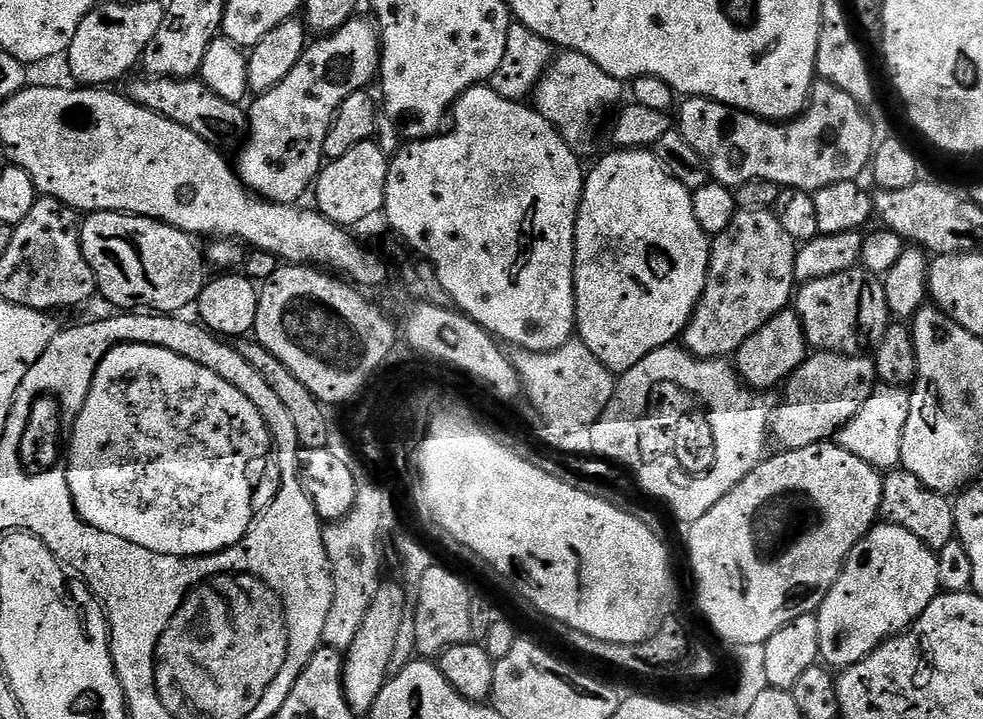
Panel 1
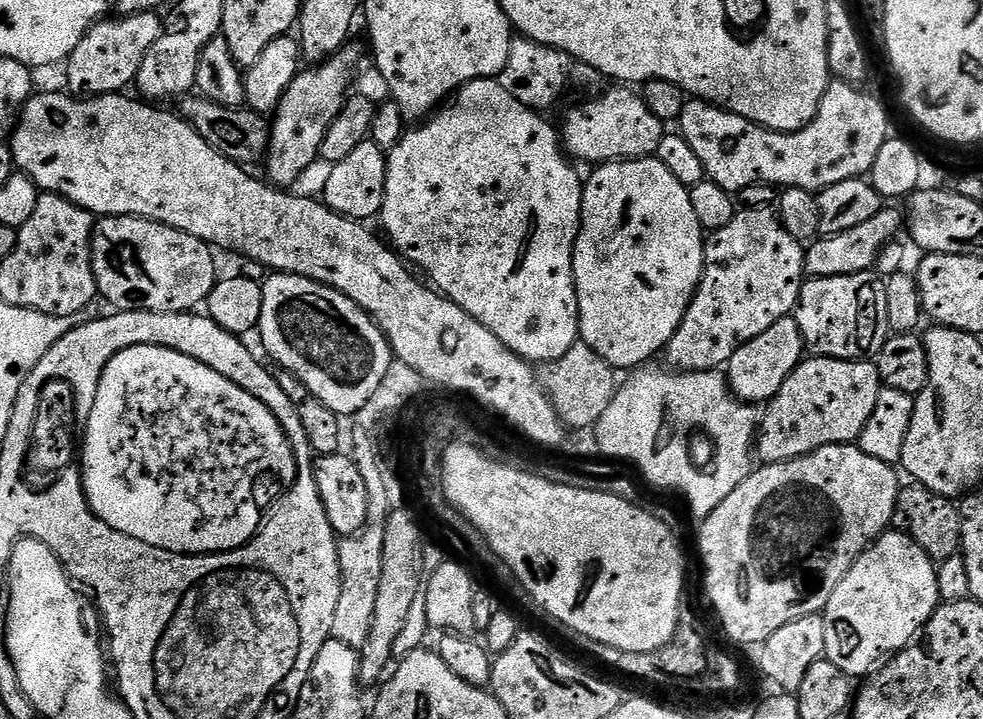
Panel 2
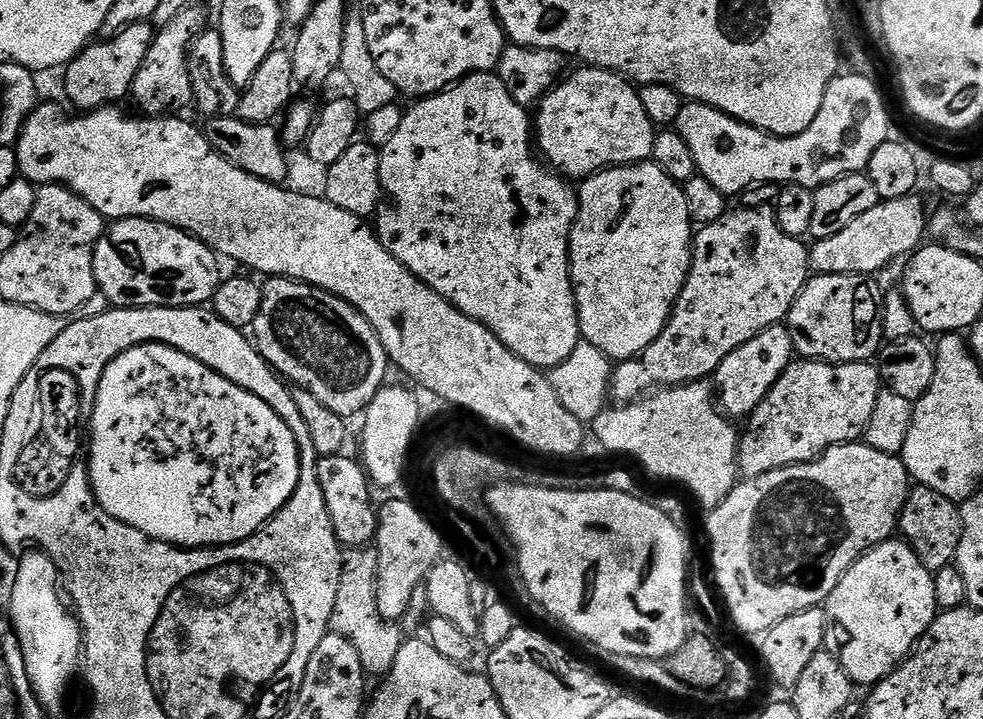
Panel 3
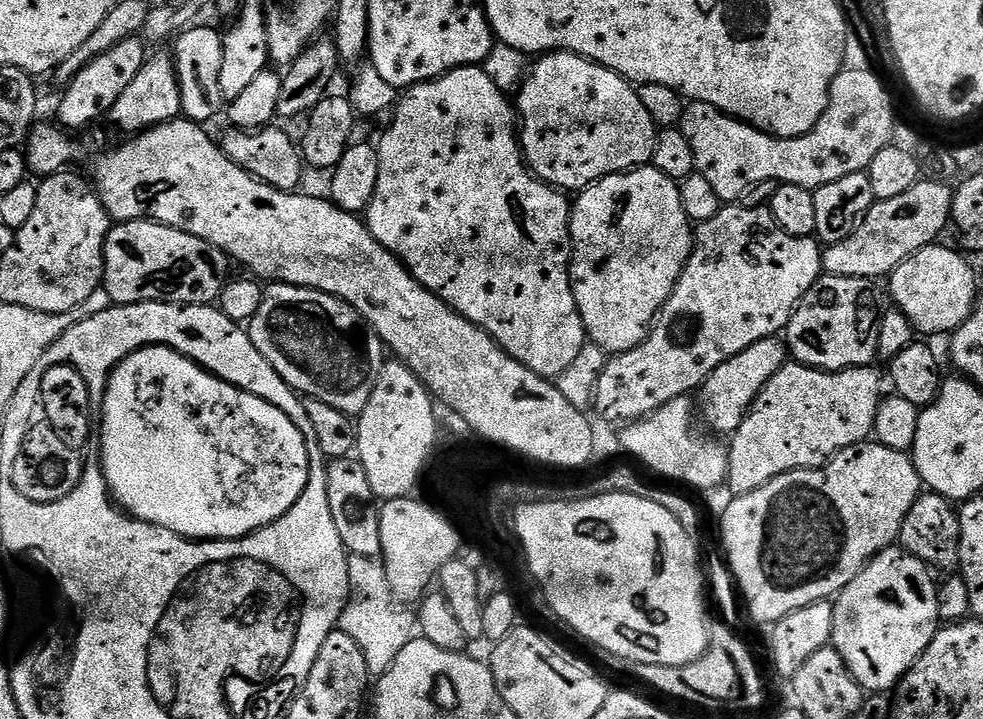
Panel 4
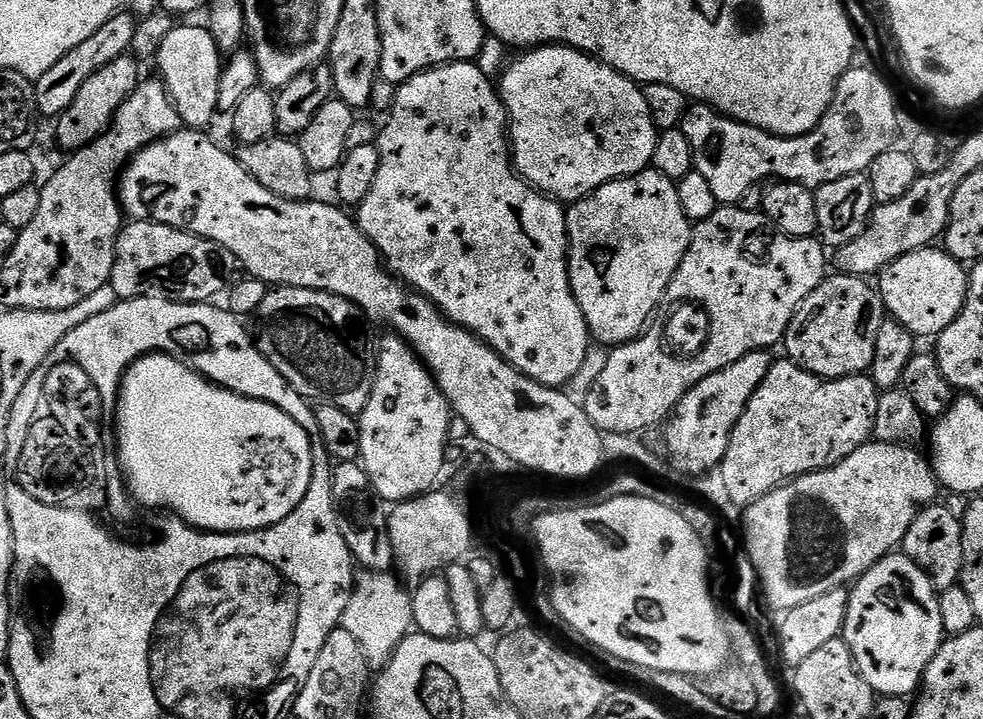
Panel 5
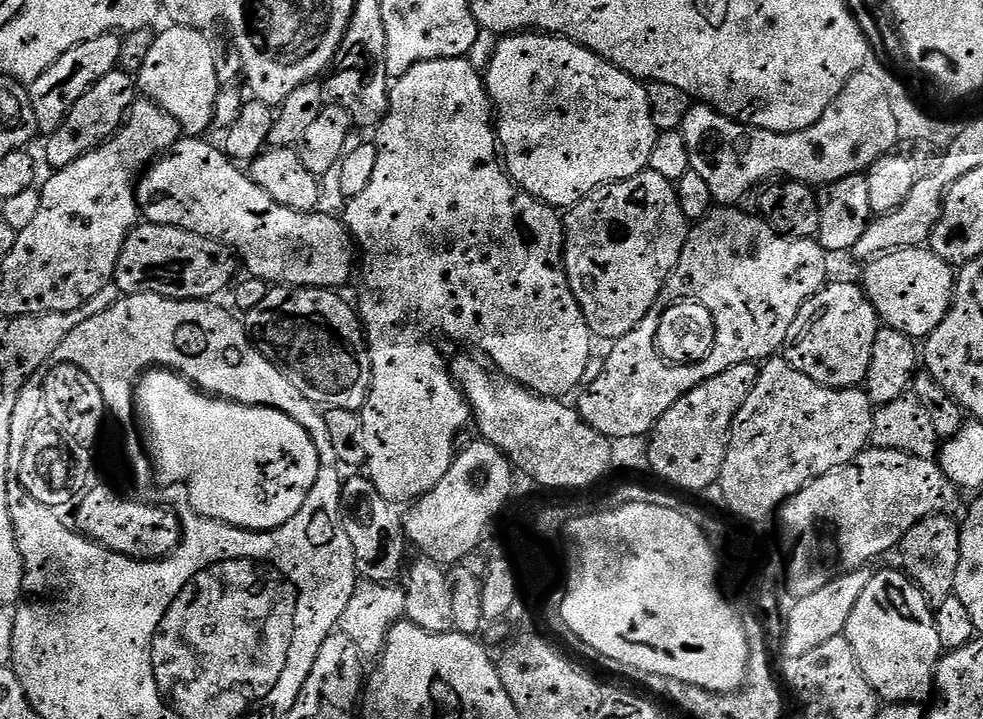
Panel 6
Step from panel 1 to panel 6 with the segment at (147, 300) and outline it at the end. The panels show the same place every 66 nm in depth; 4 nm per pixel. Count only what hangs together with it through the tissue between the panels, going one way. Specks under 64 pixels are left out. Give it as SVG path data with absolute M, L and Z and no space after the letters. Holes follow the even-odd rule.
M141 222L124 243L114 282L120 293L128 298L149 292L167 296L170 300L208 300L216 298L212 296L237 279L236 264L236 253L220 240L211 240L174 226Z

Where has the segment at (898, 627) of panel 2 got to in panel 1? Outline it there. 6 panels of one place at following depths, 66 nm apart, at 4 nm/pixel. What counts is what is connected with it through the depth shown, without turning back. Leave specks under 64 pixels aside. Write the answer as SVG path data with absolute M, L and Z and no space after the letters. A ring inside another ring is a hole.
M887 522L873 526L852 547L838 582L834 582L830 594L826 594L815 613L818 622L820 660L829 669L843 670L865 660L885 640L908 631L913 622L926 610L926 606L930 606L930 602L941 591L936 558L937 553L918 538L914 538L910 530L902 530L902 526L894 526Z

